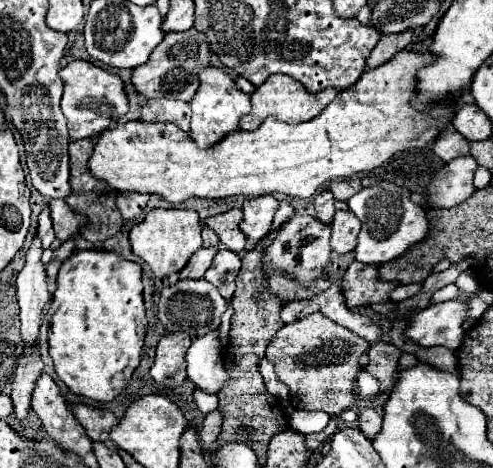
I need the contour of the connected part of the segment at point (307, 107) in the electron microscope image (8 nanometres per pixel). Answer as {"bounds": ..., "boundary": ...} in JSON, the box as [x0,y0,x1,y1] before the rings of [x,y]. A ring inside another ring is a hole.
{"bounds":[238,75,338,131],"boundary":[[[270,75],[262,85],[256,87],[256,91],[252,93],[252,111],[248,115],[244,115],[238,123],[240,129],[246,129],[246,131],[252,131],[256,127],[260,127],[260,123],[268,117],[268,115],[274,115],[276,119],[280,121],[286,121],[286,123],[302,123],[302,121],[308,121],[312,119],[314,115],[318,115],[334,97],[338,95],[336,89],[324,89],[316,95],[308,93],[302,83],[298,83],[296,79],[288,77],[288,75]]]}

